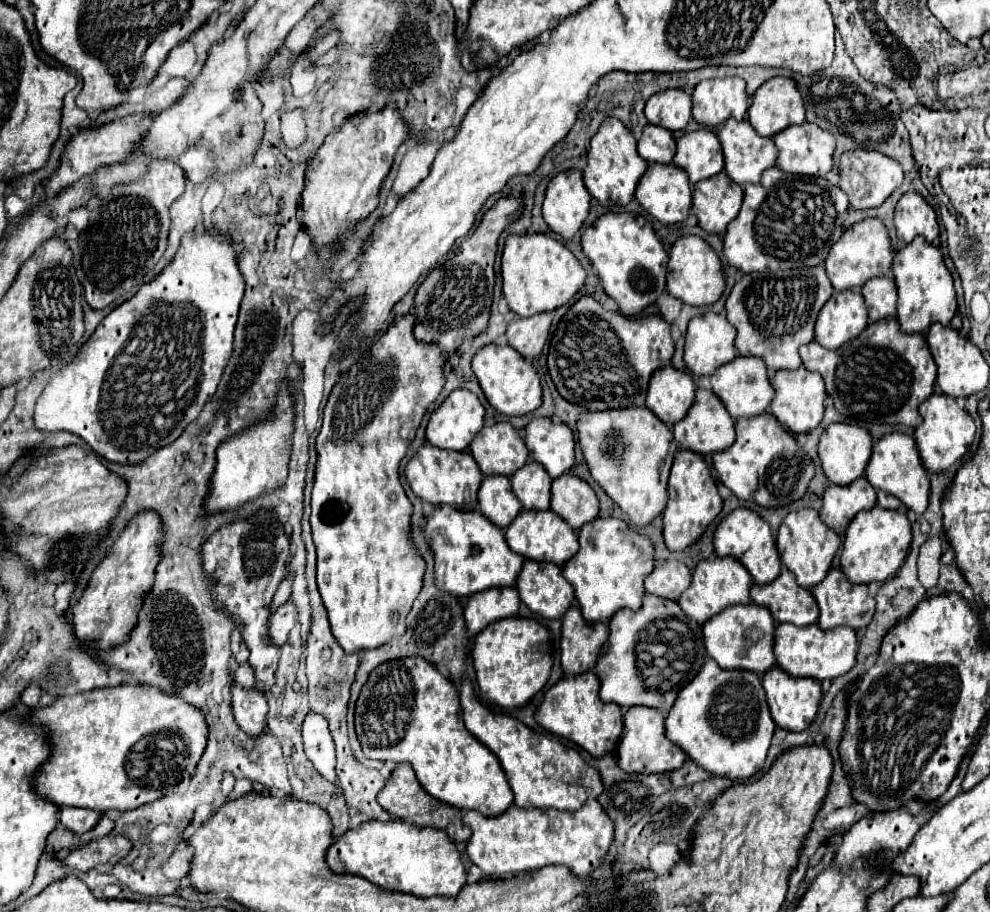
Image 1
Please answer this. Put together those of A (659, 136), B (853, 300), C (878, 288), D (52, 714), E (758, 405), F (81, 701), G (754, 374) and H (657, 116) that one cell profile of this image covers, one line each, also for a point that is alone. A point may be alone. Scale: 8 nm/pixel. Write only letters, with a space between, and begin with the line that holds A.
A
B
C
D F
E G
H

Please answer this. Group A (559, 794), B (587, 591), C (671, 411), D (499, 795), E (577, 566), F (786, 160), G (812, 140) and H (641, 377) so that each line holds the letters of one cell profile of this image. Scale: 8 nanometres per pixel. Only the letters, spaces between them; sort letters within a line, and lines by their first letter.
A
B E
C
D
F G
H

